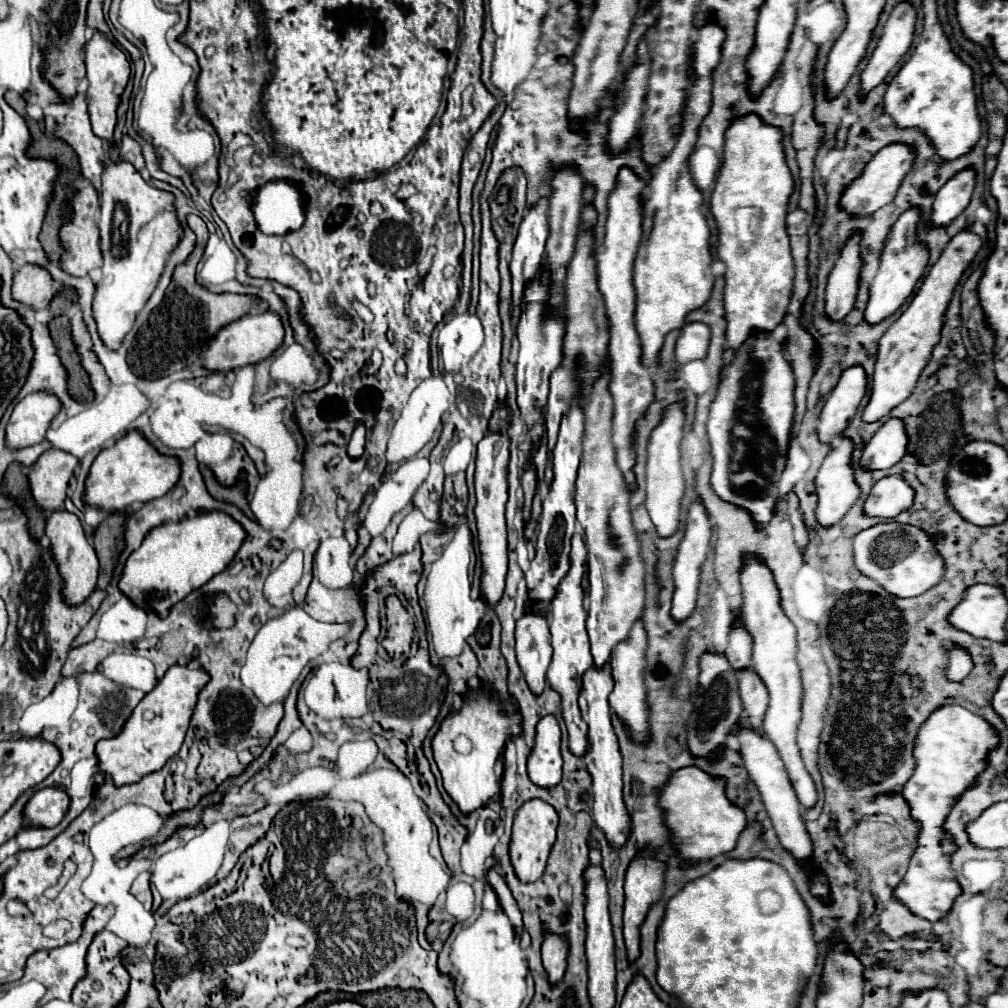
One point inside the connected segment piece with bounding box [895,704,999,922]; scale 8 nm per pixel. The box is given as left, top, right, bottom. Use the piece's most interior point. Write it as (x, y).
(952, 749)

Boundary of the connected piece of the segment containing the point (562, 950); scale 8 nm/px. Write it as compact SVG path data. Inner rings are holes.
M549 934L545 936L545 942L543 942L543 964L545 964L545 970L549 972L549 982L555 984L561 980L563 972L565 972L565 954L567 954L567 948L565 948L565 942L555 936L555 934Z

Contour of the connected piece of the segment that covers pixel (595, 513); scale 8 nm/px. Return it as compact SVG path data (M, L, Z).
M607 358L603 360L603 376L591 388L591 400L585 408L585 438L583 456L577 474L575 506L577 522L583 528L589 550L589 594L587 594L587 632L591 640L591 654L595 666L601 668L611 650L629 636L633 622L641 616L645 606L645 564L641 558L641 544L631 524L629 492L623 488L623 472L615 464L615 446L611 444L613 400L607 388Z

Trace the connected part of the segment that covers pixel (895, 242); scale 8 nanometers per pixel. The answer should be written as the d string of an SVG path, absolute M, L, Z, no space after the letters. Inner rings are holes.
M909 208L907 212L903 212L899 216L899 220L891 228L889 240L887 240L883 254L881 254L879 270L875 274L875 280L871 282L871 298L865 308L865 320L869 324L877 324L883 318L891 316L907 300L907 296L913 292L917 280L923 276L923 270L929 260L929 248L917 240L919 220L921 220L919 208Z

